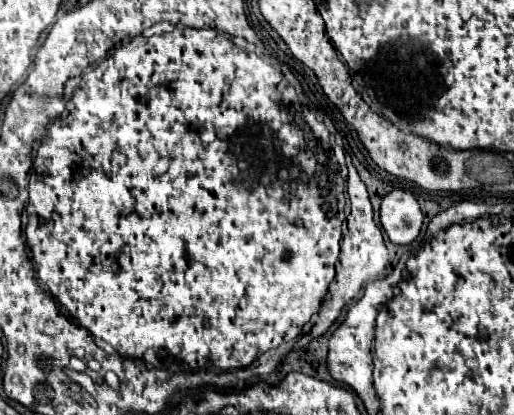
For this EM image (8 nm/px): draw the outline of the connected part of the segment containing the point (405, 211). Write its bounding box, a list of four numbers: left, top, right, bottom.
[380,189,422,245]

